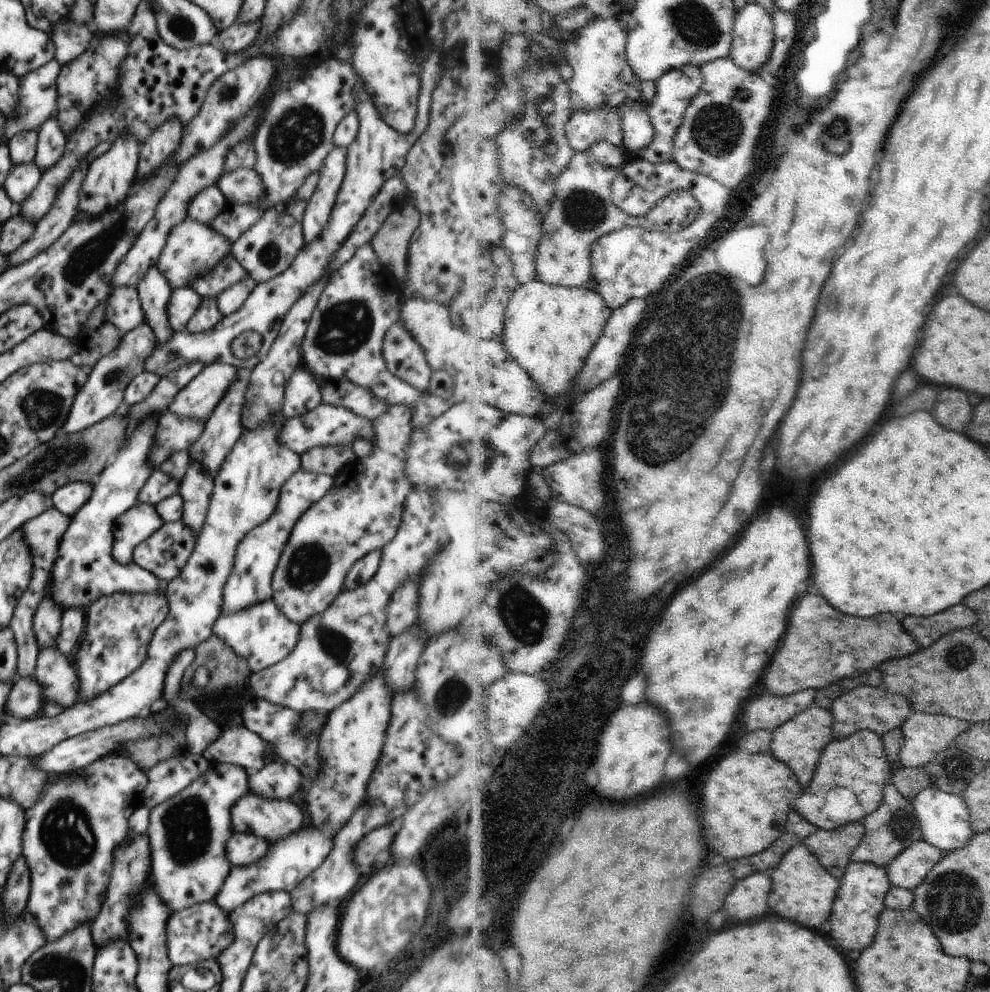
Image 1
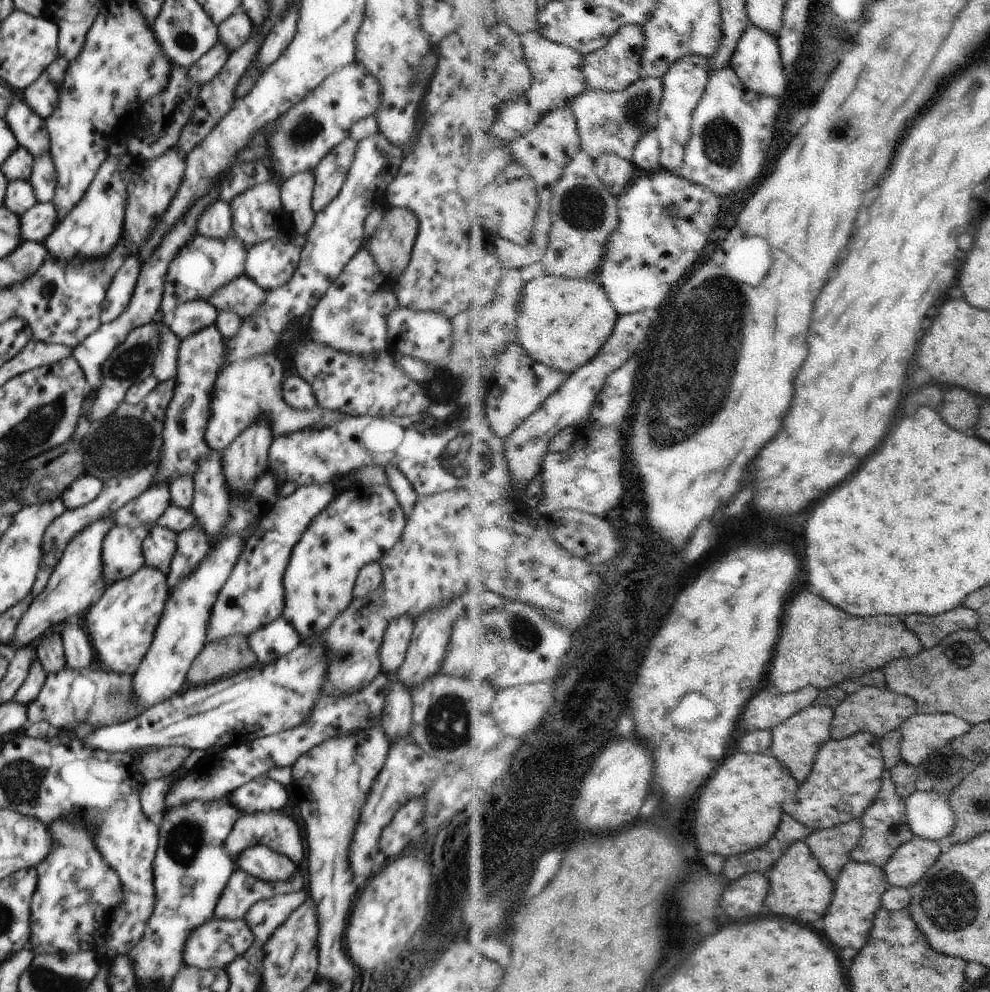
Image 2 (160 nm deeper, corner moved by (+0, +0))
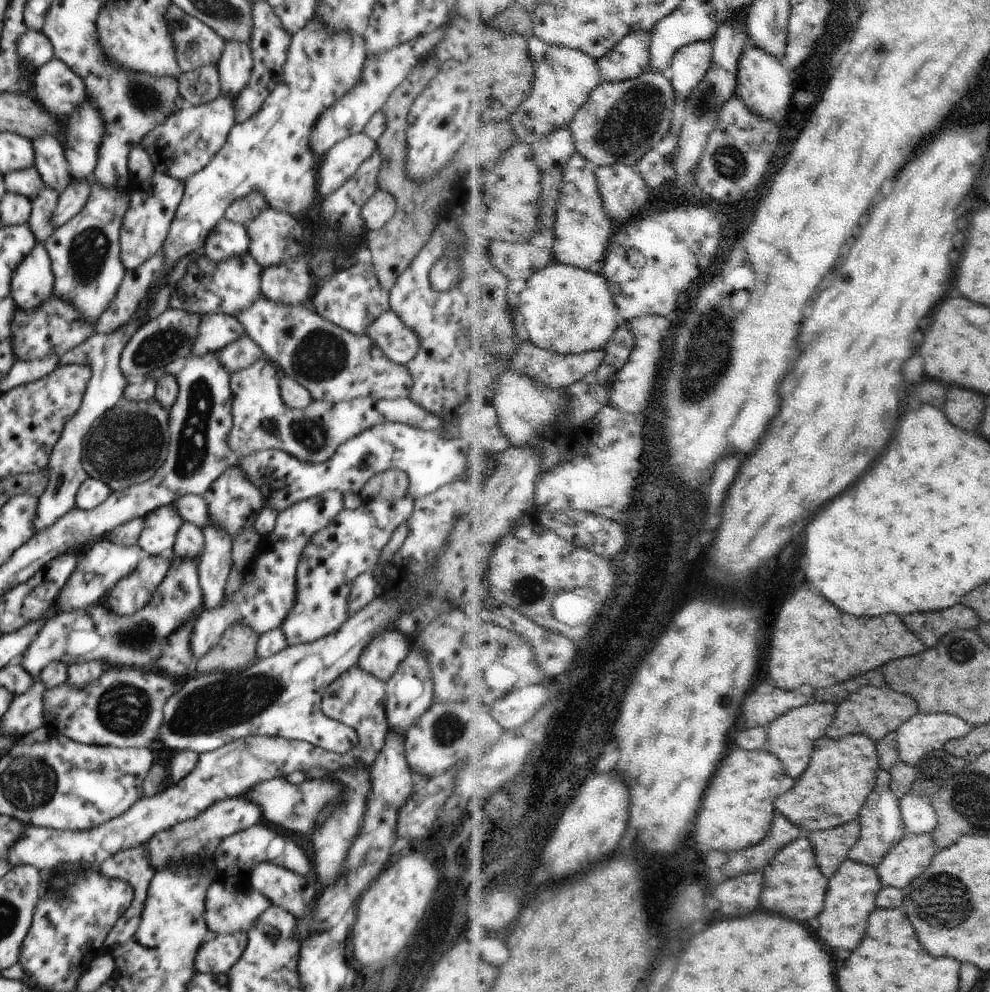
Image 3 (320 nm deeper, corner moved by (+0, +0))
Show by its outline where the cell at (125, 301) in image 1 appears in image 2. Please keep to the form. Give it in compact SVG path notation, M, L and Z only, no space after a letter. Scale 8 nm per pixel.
M130 255L124 260L122 268L114 276L106 292L106 300L102 304L102 314L100 314L101 324L114 322L129 306L140 272L140 260L136 255Z

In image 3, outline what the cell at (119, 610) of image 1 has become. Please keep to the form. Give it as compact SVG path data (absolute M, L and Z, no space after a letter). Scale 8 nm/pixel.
M149 555L139 560L138 566L110 591L109 608L120 616L128 616L145 607L156 587L165 579L170 565L169 555Z

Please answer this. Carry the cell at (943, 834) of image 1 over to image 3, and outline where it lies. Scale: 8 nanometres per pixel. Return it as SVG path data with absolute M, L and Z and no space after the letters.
M910 793L901 799L901 807L908 834L931 833L936 828L936 811L929 800L922 800Z

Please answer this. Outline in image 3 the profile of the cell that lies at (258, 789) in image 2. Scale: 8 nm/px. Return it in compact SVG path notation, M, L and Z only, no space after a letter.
M246 796L218 801L214 806L202 812L202 816L198 815L190 822L188 820L180 822L174 828L163 830L150 837L150 842L146 844L150 866L155 872L168 869L168 866L172 867L172 864L210 871L218 844L226 836L254 826L256 822L260 822L260 818L262 818L262 811L257 805L251 803Z

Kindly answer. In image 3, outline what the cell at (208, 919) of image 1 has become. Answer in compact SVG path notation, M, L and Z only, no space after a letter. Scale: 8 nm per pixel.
M242 931L210 934L208 940L200 945L198 956L195 956L196 972L227 974L246 948L246 934Z

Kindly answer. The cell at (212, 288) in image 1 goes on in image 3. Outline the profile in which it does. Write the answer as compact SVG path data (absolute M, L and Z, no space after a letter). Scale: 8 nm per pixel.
M261 296L252 306L237 313L236 318L244 325L245 334L256 343L264 354L282 375L293 378L309 390L311 397L316 400L349 401L358 397L374 397L380 399L399 399L409 396L413 384L411 374L405 365L394 364L380 347L368 336L357 335L344 330L337 324L322 318L308 305L285 305L275 303Z

